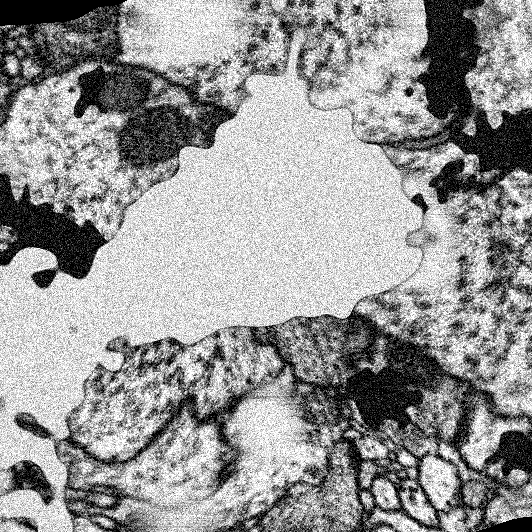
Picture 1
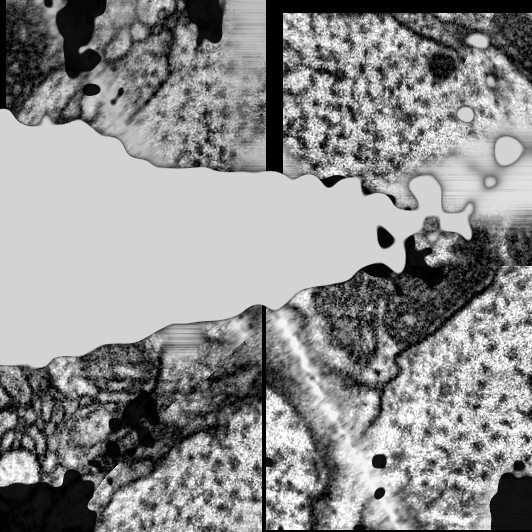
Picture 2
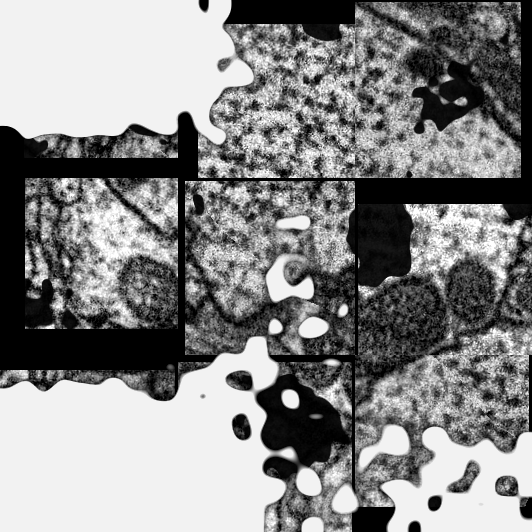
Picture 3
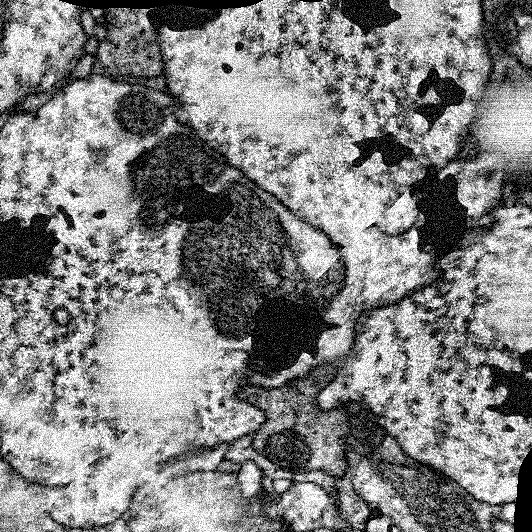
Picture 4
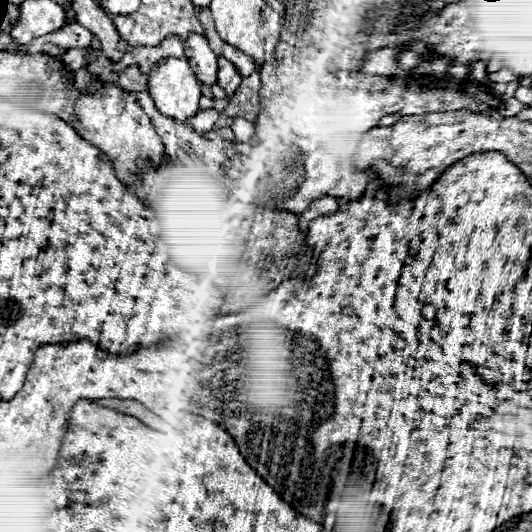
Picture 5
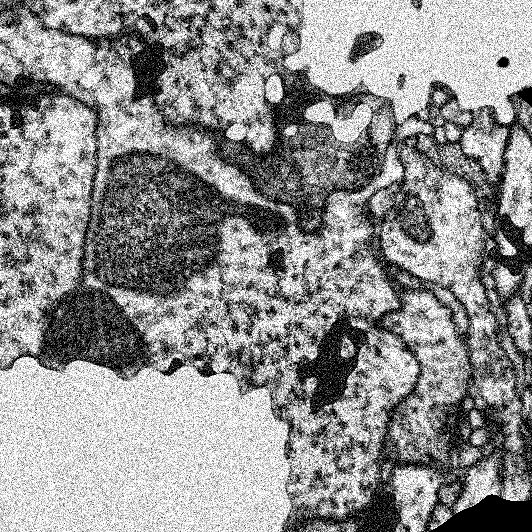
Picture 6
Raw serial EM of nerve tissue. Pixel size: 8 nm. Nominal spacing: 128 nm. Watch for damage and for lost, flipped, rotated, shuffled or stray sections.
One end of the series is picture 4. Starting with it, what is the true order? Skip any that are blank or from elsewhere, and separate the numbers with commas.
4, 6, 1, 5, 2, 3

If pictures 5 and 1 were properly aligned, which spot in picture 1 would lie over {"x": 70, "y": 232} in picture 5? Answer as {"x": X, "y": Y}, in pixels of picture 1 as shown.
{"x": 519, "y": 290}

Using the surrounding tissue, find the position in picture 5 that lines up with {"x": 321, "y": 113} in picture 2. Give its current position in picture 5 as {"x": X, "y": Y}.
{"x": 489, "y": 359}

